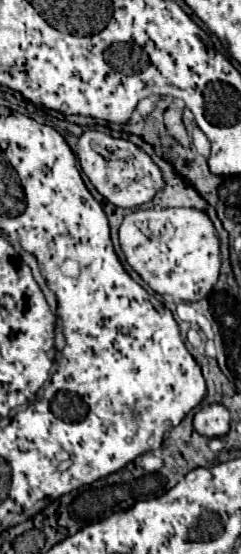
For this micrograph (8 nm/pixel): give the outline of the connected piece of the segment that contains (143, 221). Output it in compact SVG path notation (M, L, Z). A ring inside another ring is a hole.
M196 208L138 209L120 226L122 246L154 246L154 250L122 250L128 264L158 294L172 294L184 302L202 300L218 280L220 246L210 218Z

